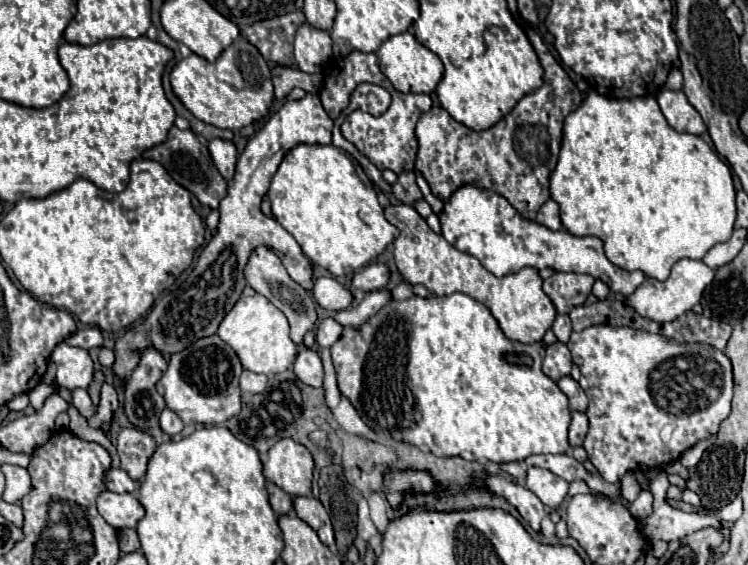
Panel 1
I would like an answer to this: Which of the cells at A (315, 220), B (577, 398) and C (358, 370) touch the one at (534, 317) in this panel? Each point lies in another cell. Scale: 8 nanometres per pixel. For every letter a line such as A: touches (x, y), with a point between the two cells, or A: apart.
A: touches (391, 224)
B: apart
C: touches (491, 314)

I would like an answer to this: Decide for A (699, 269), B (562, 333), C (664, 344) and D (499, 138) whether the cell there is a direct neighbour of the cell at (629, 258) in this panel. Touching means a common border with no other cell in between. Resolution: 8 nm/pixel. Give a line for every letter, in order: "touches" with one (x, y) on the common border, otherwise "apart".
A: touches (671, 269)
B: apart
C: apart
D: touches (561, 145)

